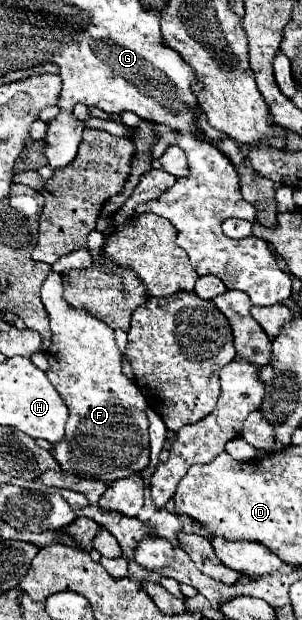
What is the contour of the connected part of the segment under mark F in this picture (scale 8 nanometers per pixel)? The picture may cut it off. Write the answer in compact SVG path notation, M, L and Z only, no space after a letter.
M57 272L49 274L49 278L41 286L41 300L45 310L49 312L53 330L53 346L47 350L49 370L45 374L69 410L65 438L57 442L53 450L53 456L57 458L61 470L73 476L101 480L105 484L141 472L149 464L149 420L145 414L147 400L141 394L141 390L133 382L129 382L121 372L121 356L115 344L115 332L101 320L93 318L91 314L85 314L85 310L73 310L71 306L65 306L63 284Z

